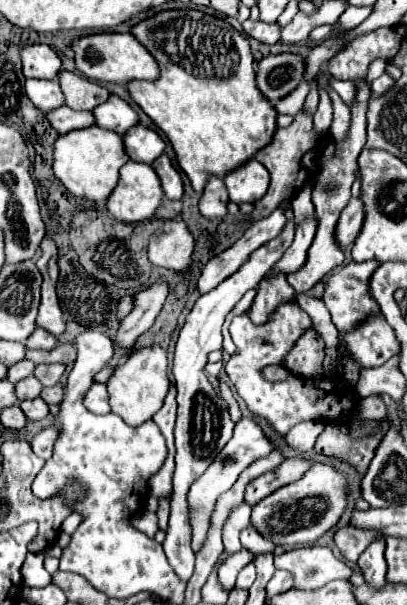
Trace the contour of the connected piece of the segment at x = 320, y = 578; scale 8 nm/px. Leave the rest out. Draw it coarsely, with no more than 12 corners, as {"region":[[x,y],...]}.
{"region":[[302,547],[274,557],[296,589],[352,577],[330,547]]}

